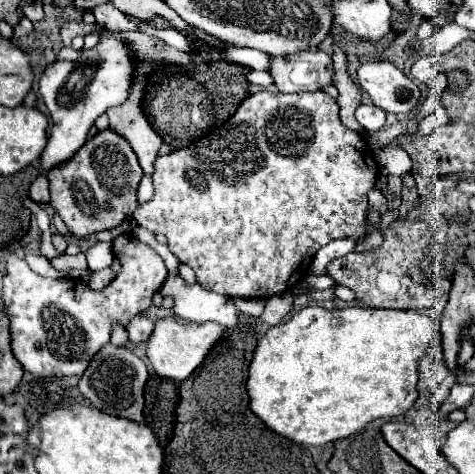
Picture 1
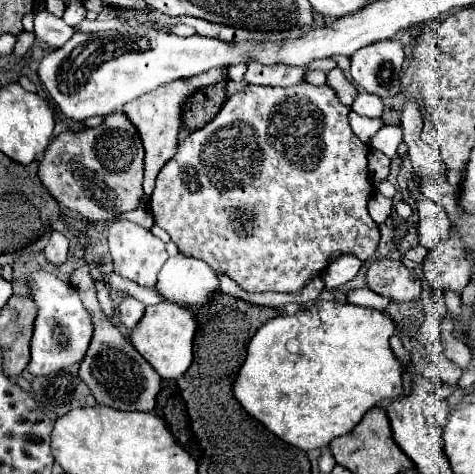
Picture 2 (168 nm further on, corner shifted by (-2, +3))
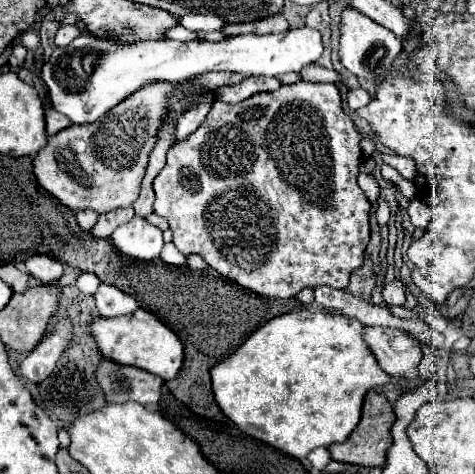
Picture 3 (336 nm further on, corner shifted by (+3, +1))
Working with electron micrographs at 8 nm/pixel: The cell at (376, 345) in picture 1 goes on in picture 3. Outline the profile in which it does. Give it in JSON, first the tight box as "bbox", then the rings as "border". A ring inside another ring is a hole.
{"bbox":[212,308,390,458],"border":[[[300,308],[272,318],[258,328],[238,352],[222,358],[212,366],[214,400],[222,414],[232,420],[244,434],[262,440],[280,452],[304,458],[318,446],[342,442],[360,422],[362,400],[366,392],[384,386],[390,376],[378,366],[370,348],[362,340],[362,324],[336,312],[308,312]]]}

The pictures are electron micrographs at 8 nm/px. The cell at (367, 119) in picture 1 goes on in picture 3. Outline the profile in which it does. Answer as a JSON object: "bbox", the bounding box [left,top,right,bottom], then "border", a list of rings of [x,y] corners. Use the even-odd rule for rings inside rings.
{"bbox":[348,88,370,110],"border":[[[350,88],[348,90],[348,108],[350,110],[360,110],[370,102],[370,94],[364,88]]]}

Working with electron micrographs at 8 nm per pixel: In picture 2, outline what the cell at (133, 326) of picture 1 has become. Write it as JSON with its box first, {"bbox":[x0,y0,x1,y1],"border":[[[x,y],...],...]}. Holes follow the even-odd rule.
{"bbox":[119,296,145,330],"border":[[[123,296],[123,302],[119,304],[119,320],[131,330],[131,326],[137,326],[139,318],[143,318],[143,310],[145,310],[143,302],[131,296]]]}

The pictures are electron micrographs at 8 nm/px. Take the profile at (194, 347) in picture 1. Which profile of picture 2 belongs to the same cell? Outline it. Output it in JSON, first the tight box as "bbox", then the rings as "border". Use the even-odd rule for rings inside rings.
{"bbox":[129,302,197,380],"border":[[[161,302],[155,306],[147,306],[145,316],[131,332],[129,342],[157,370],[161,378],[175,380],[187,372],[187,366],[191,366],[191,358],[193,358],[191,346],[193,346],[195,330],[197,330],[197,322],[189,310],[171,302]]]}

